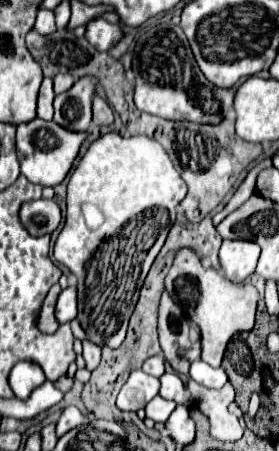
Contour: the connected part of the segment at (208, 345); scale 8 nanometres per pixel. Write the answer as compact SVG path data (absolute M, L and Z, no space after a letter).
M190 248L178 250L164 284L174 302L180 304L188 318L200 326L202 360L210 366L220 366L226 344L236 332L254 328L256 302L260 298L258 290L252 284L234 284L228 278L220 276L214 268L202 266L200 258Z

